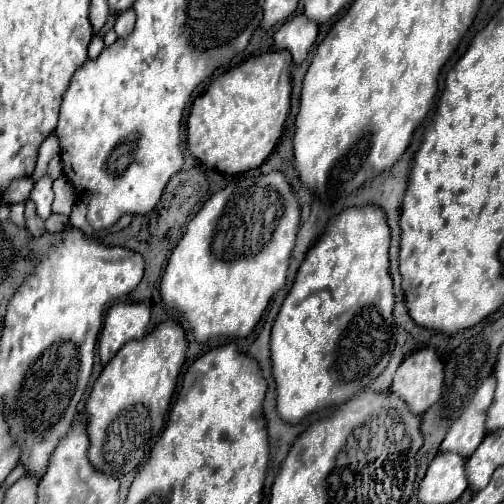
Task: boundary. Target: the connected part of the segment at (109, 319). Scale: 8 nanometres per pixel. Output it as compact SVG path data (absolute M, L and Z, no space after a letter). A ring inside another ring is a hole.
M114 303L106 313L98 343L102 363L106 365L124 343L132 339L142 339L146 335L148 323L150 323L150 309L146 305Z

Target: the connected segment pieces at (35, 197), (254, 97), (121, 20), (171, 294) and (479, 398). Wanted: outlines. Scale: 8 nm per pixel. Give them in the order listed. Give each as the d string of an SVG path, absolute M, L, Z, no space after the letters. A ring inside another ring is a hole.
M44 175L32 189L30 193L30 199L34 201L36 205L36 215L40 219L48 219L50 217L50 205L52 205L52 199L54 199L54 193L52 193L52 183L54 179L50 175Z
M268 51L250 57L210 83L208 91L194 99L188 117L188 149L208 169L244 173L260 167L276 147L290 111L290 67L286 51Z
M126 9L124 13L120 13L116 17L116 25L114 25L114 31L118 37L128 37L134 29L134 23L136 23L136 13L134 9Z
M282 173L260 175L248 185L228 185L214 193L188 223L184 237L168 259L168 267L160 281L164 307L184 313L198 343L216 335L248 337L260 321L272 295L286 283L288 259L294 249L298 225L300 205Z
M490 375L480 385L466 411L450 425L446 439L440 445L440 453L458 453L464 459L468 459L476 451L476 447L486 437L484 423L486 423L486 411L494 397L494 387L496 379L494 375Z

